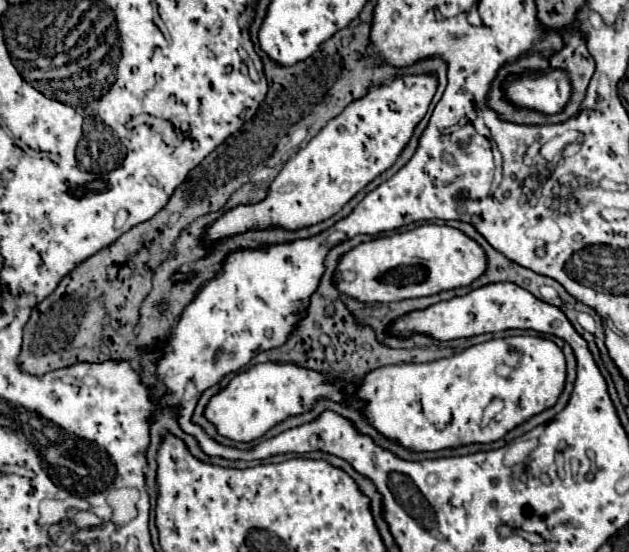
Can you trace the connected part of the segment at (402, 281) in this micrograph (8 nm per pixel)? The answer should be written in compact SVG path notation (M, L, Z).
M423 224L355 246L339 258L333 284L341 294L359 302L397 302L469 286L485 266L487 258L475 240L449 226Z

